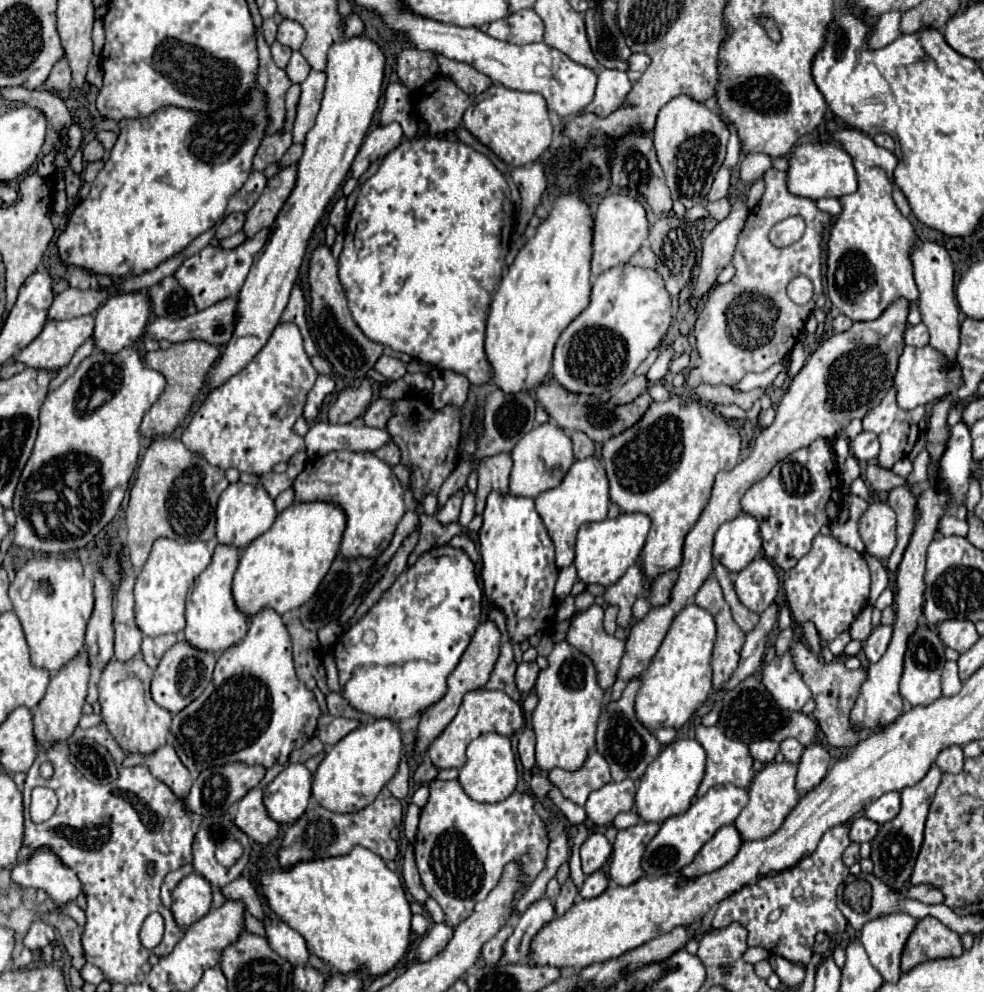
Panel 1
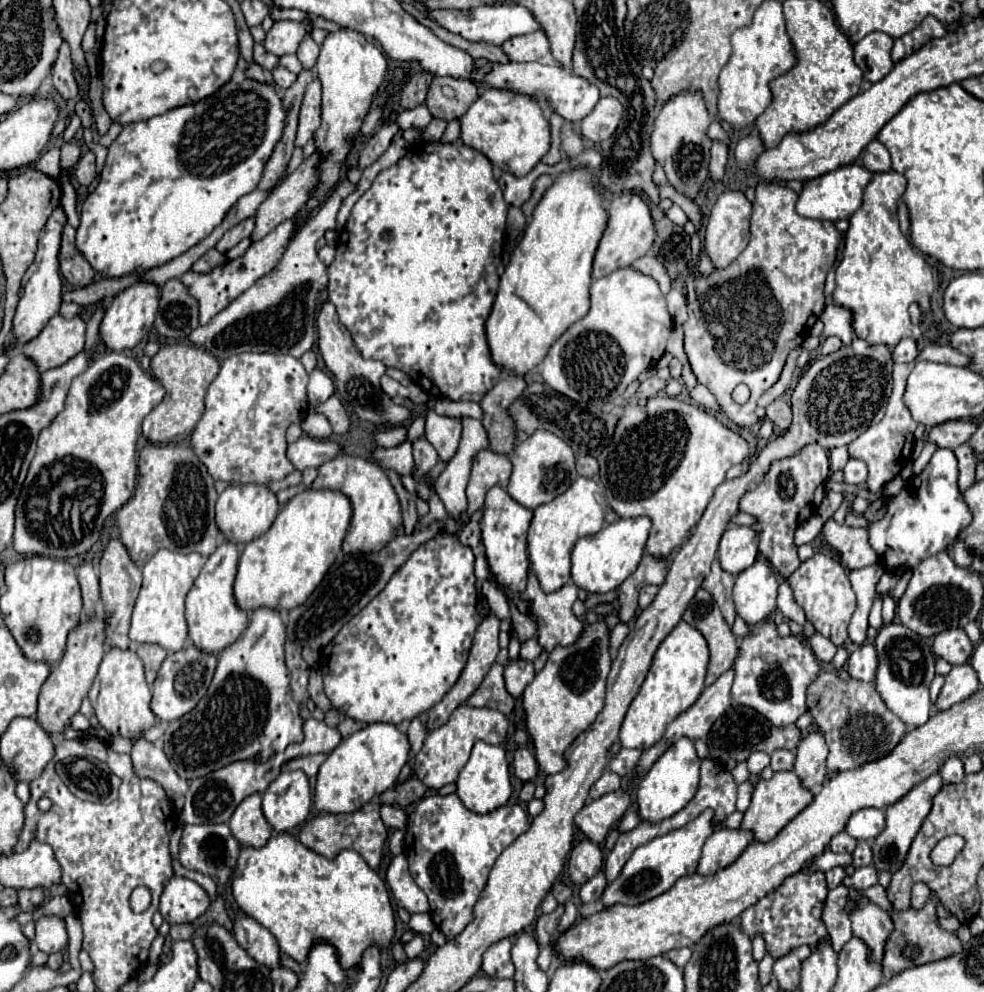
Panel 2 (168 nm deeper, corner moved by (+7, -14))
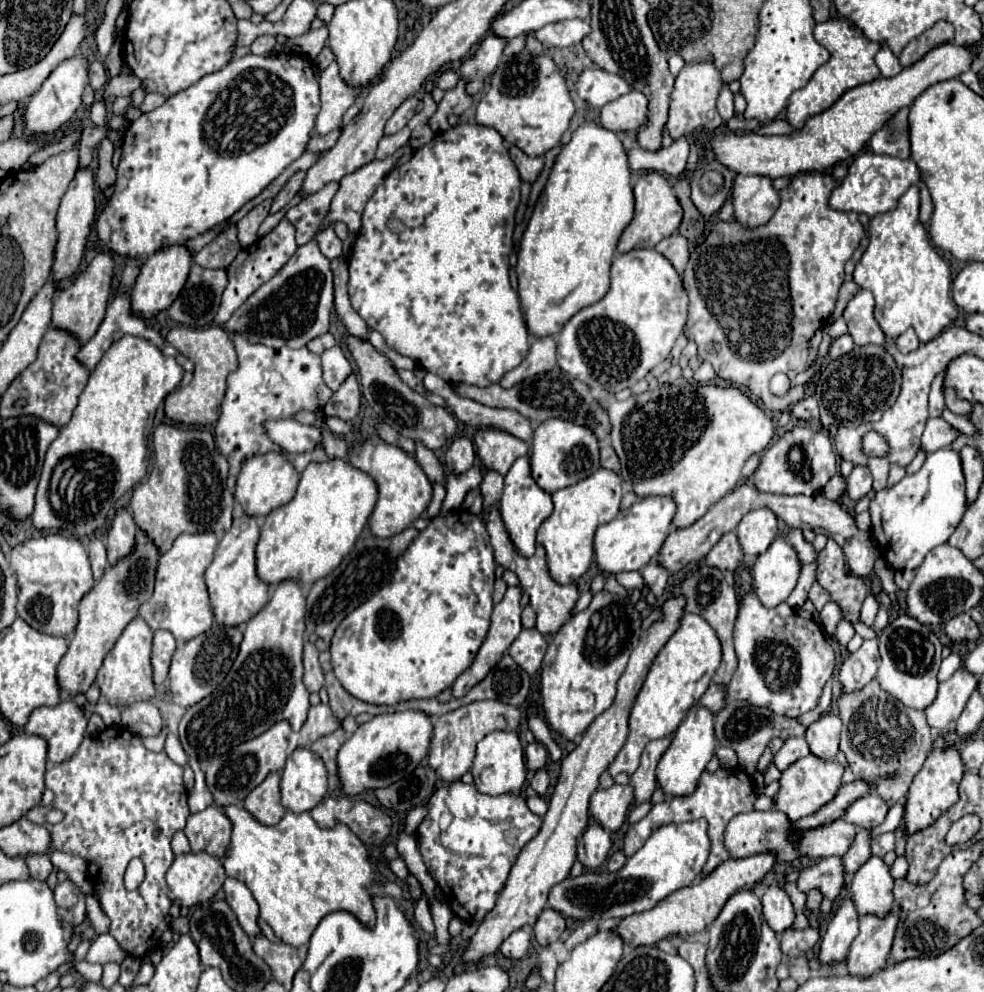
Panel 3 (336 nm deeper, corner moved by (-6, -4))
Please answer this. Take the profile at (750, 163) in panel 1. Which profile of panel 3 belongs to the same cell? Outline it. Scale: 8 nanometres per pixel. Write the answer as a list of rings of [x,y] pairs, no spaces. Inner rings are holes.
[[[776,118],[770,124],[760,126],[760,130],[758,130],[758,134],[766,134],[766,136],[772,136],[772,134],[788,134],[788,132],[792,132],[792,128],[790,128],[790,124],[784,118]]]

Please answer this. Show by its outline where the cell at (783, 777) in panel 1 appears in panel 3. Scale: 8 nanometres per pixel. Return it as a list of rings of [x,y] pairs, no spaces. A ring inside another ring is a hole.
[[[808,754],[800,760],[796,760],[790,768],[782,772],[780,778],[780,790],[774,798],[774,810],[784,812],[788,820],[796,822],[798,818],[804,818],[808,814],[814,814],[820,806],[830,802],[834,794],[840,788],[840,778],[842,778],[844,768],[836,760],[820,760],[814,754]]]

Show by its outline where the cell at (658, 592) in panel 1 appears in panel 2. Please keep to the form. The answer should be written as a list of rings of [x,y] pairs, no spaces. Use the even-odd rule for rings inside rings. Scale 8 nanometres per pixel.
[[[645,586],[645,588],[641,590],[641,594],[639,594],[639,608],[641,608],[641,610],[647,608],[647,606],[653,602],[657,590],[659,590],[659,586]]]

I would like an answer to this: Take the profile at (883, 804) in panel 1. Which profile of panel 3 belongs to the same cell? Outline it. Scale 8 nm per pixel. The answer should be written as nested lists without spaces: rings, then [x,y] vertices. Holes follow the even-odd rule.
[[[870,792],[868,796],[858,798],[856,802],[852,802],[850,808],[846,810],[844,818],[846,818],[846,822],[850,822],[858,828],[870,830],[870,828],[882,824],[886,814],[888,814],[886,800],[882,800],[876,792]]]

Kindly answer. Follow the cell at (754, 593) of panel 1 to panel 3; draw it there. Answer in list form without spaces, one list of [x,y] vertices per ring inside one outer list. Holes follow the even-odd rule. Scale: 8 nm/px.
[[[776,538],[752,566],[754,592],[766,608],[782,604],[794,590],[798,576],[800,562],[796,550],[784,538]]]

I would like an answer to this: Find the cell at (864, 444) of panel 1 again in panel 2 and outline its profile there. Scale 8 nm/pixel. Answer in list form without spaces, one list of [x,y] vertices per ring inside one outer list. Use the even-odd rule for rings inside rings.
[[[849,460],[847,466],[843,468],[843,482],[863,486],[865,480],[867,480],[867,466],[863,466],[863,462],[859,460]]]

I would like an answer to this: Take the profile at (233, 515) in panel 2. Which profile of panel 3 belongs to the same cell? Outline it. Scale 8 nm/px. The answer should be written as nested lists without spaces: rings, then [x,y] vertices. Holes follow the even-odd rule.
[[[268,452],[268,454],[252,456],[244,462],[240,476],[236,480],[234,498],[242,504],[244,514],[260,518],[260,516],[268,516],[272,508],[280,508],[280,504],[288,504],[288,500],[292,500],[296,492],[296,484],[298,484],[298,472],[292,468],[290,458],[286,454]]]

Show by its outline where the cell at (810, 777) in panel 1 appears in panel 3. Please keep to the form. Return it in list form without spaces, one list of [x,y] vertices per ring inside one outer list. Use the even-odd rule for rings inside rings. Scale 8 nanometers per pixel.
[[[824,714],[806,730],[806,742],[810,752],[822,760],[834,760],[838,754],[838,736],[840,736],[840,718],[838,714]]]

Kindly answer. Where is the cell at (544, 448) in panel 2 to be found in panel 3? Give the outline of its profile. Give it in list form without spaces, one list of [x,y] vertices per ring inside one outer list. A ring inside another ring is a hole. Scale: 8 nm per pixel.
[[[550,418],[550,420],[544,420],[534,430],[532,454],[530,454],[530,470],[532,470],[532,478],[536,480],[536,484],[544,492],[552,494],[552,492],[556,492],[560,488],[572,486],[572,484],[588,478],[598,468],[600,468],[598,440],[588,428],[578,426],[574,422],[568,422],[568,420]]]

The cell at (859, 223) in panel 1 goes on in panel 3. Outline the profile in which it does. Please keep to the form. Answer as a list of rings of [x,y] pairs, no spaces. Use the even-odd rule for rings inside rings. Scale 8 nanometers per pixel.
[[[912,186],[900,196],[894,210],[882,212],[870,220],[870,244],[856,262],[854,282],[874,294],[874,318],[888,338],[896,338],[912,326],[918,338],[928,342],[952,324],[958,310],[950,298],[952,280],[950,270],[946,270],[948,264],[928,242],[928,234],[918,220],[918,204],[918,186]]]

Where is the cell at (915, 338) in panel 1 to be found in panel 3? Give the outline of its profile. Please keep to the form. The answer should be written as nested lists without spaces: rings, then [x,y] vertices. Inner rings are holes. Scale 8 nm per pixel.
[[[908,328],[902,336],[898,336],[898,338],[896,338],[896,346],[898,346],[898,350],[900,350],[902,354],[914,352],[914,350],[920,346],[920,340],[918,340],[914,328]]]

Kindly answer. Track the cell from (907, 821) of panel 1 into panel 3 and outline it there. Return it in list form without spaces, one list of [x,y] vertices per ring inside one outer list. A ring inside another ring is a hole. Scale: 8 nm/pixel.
[[[936,736],[934,748],[930,756],[926,758],[922,770],[914,776],[910,790],[906,794],[906,804],[904,804],[904,830],[908,836],[928,828],[940,814],[944,814],[952,804],[958,800],[958,784],[964,774],[964,764],[960,760],[958,748],[948,748],[944,750],[944,740],[942,736]]]

